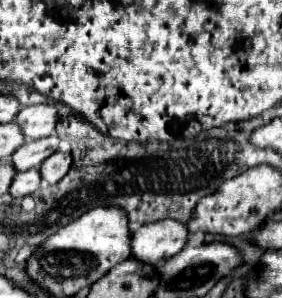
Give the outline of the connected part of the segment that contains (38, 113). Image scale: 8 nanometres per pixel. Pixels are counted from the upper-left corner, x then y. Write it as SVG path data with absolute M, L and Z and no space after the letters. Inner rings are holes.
M50 104L22 108L20 114L16 116L16 122L18 122L24 138L32 138L32 140L54 134L56 120L58 120L56 106L50 106Z

